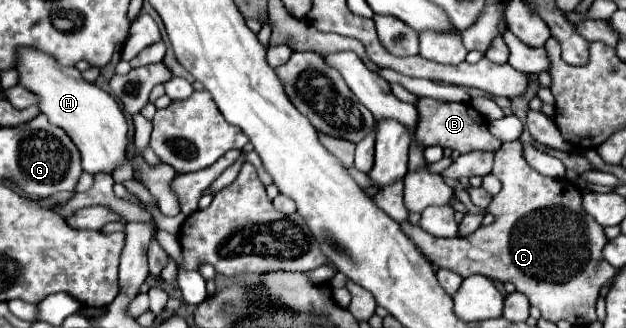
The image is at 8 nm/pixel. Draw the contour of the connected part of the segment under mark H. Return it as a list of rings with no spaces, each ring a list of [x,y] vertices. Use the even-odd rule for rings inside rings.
[[[18,47],[18,85],[38,97],[40,111],[50,123],[62,127],[74,141],[82,155],[82,167],[88,173],[112,173],[116,165],[126,161],[128,123],[116,99],[94,83],[82,79],[76,67],[60,67],[52,55],[38,51],[36,47]]]

